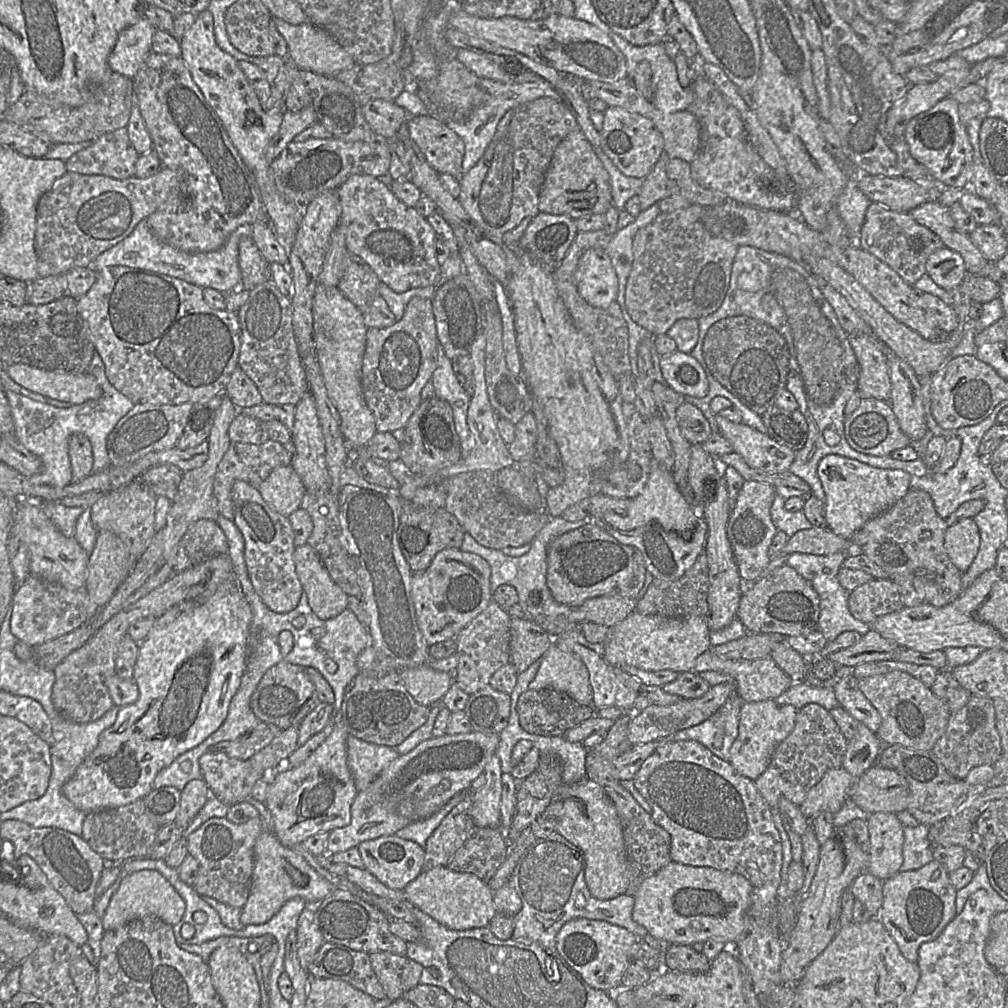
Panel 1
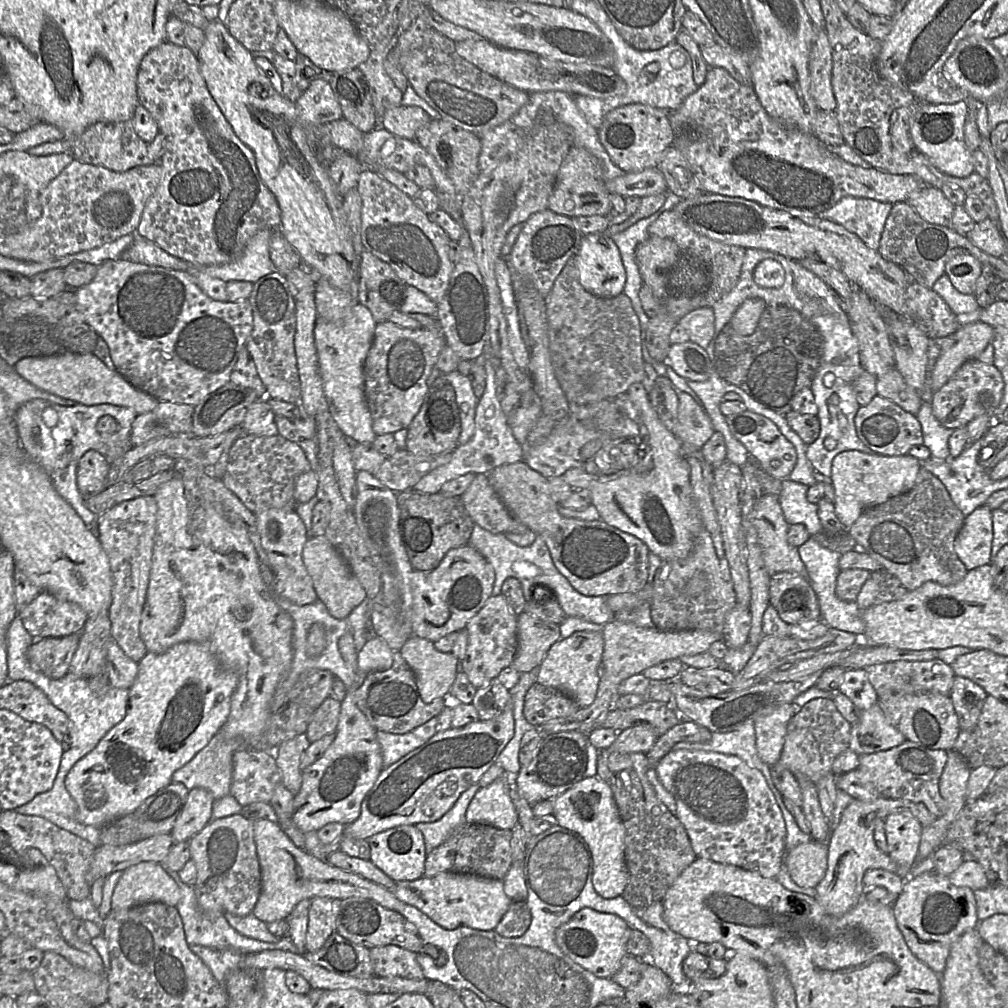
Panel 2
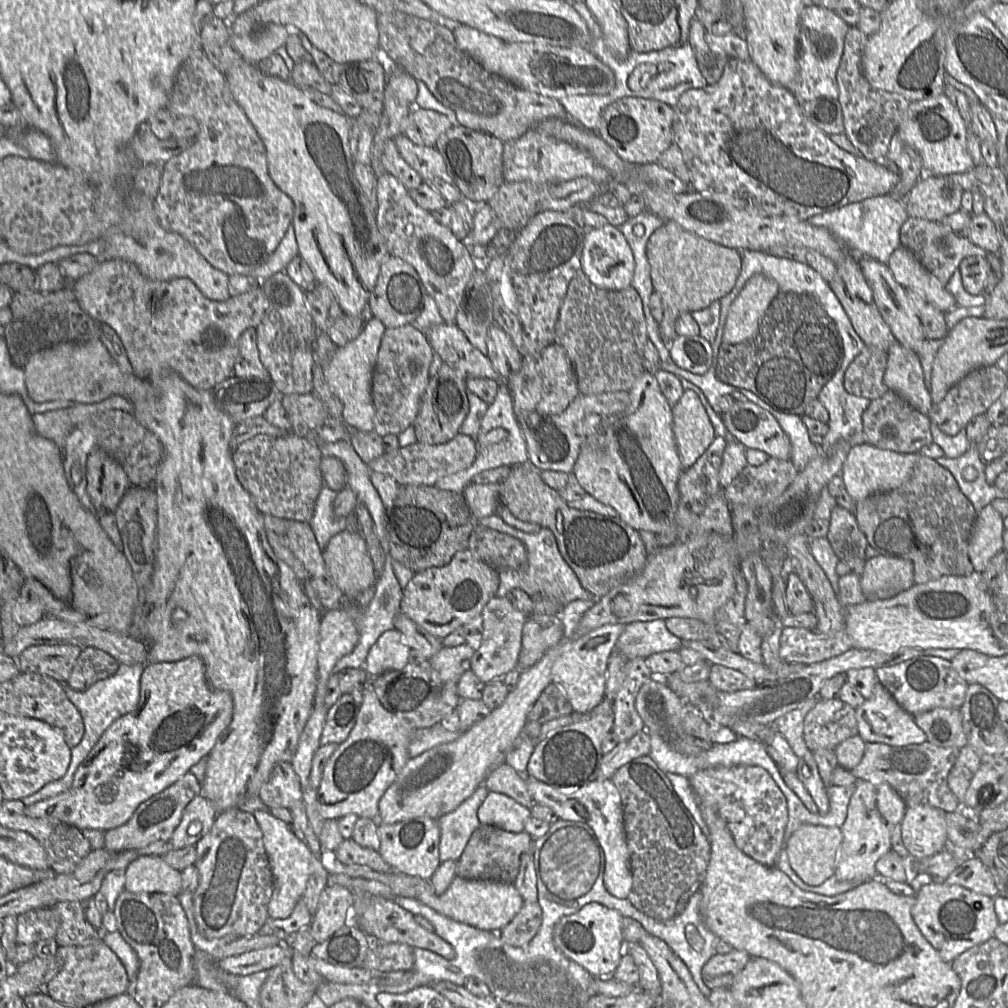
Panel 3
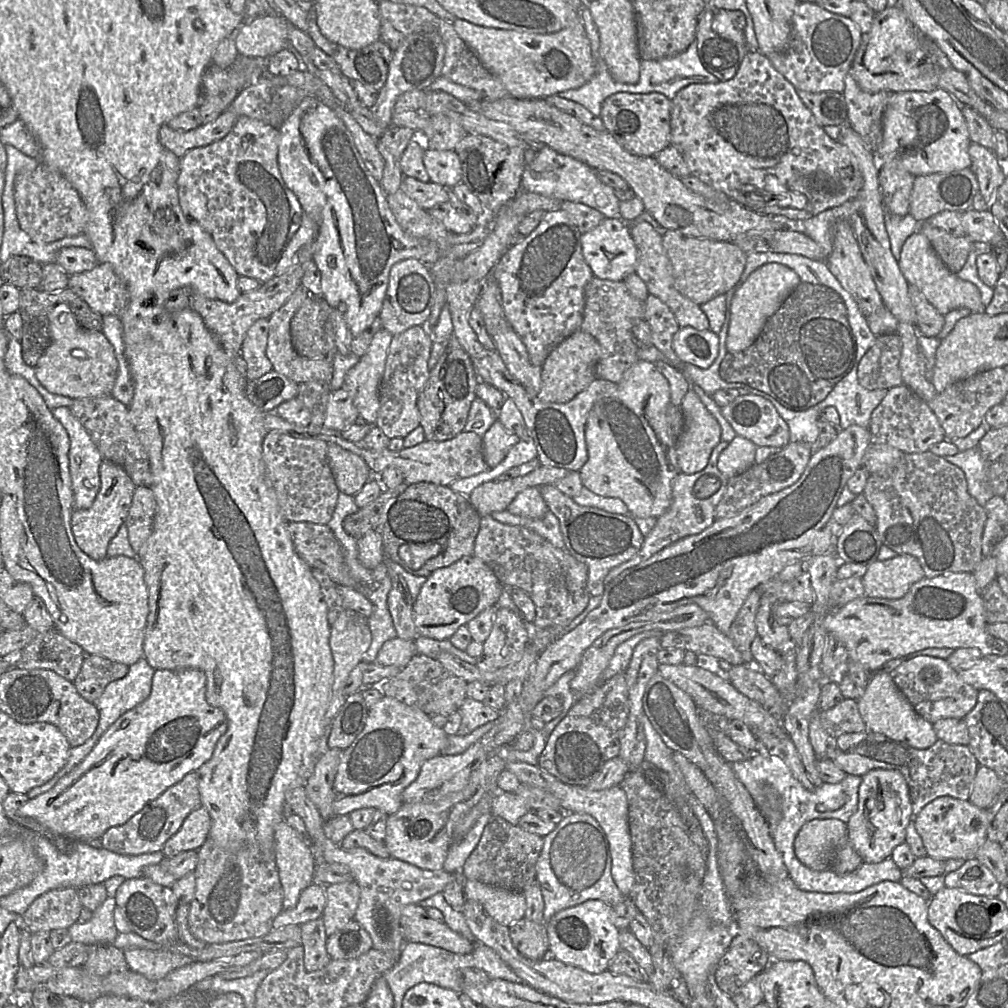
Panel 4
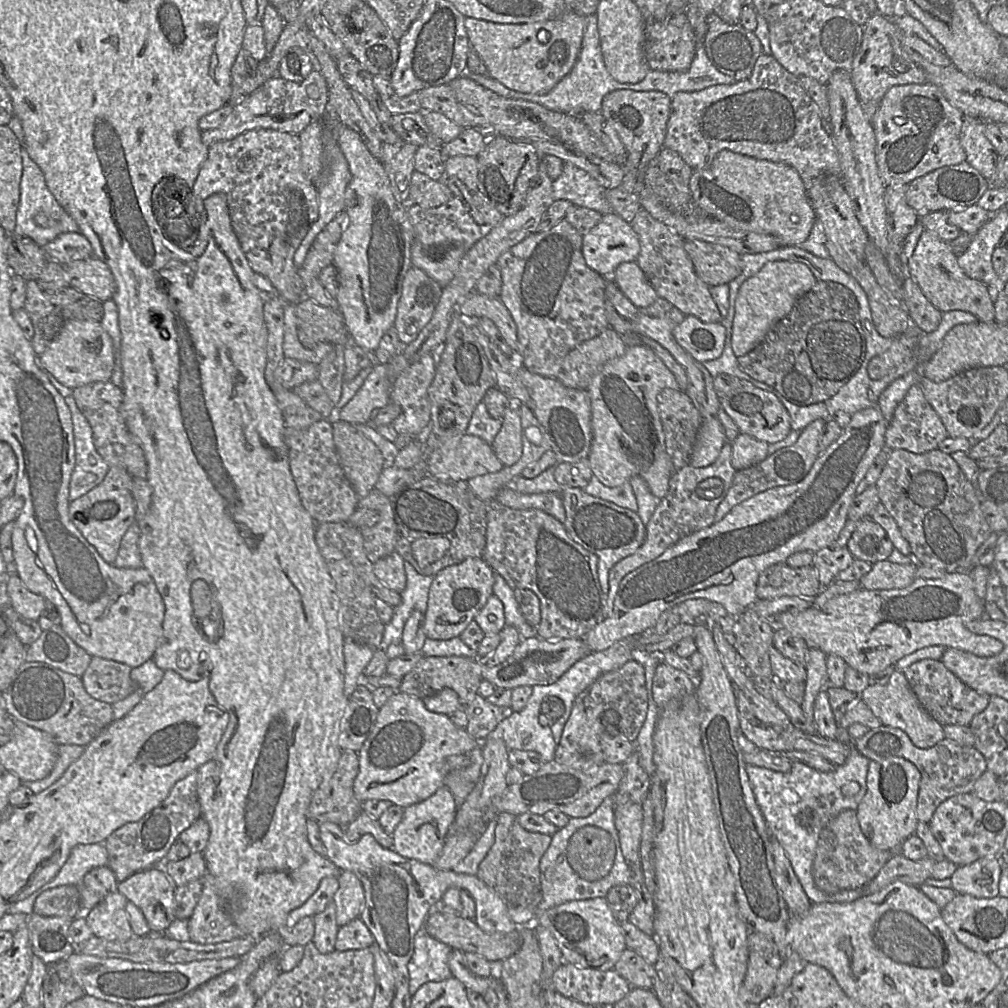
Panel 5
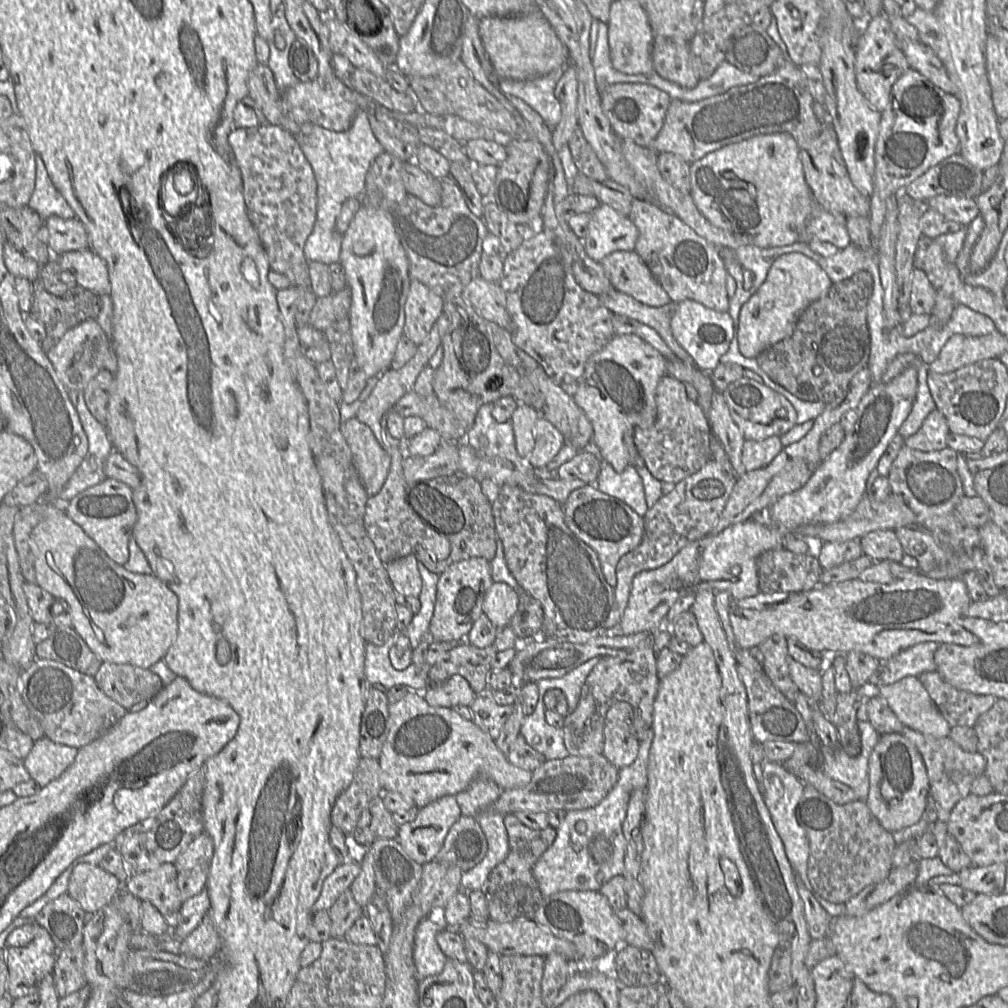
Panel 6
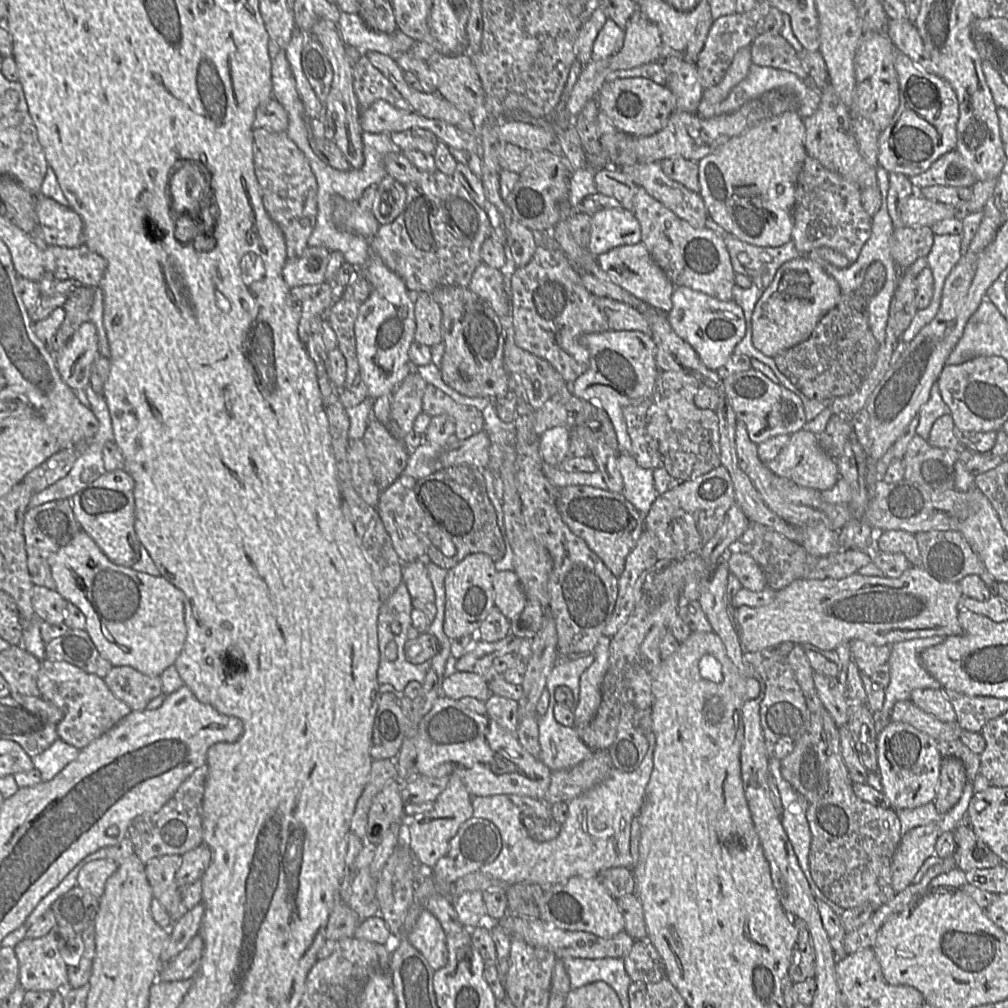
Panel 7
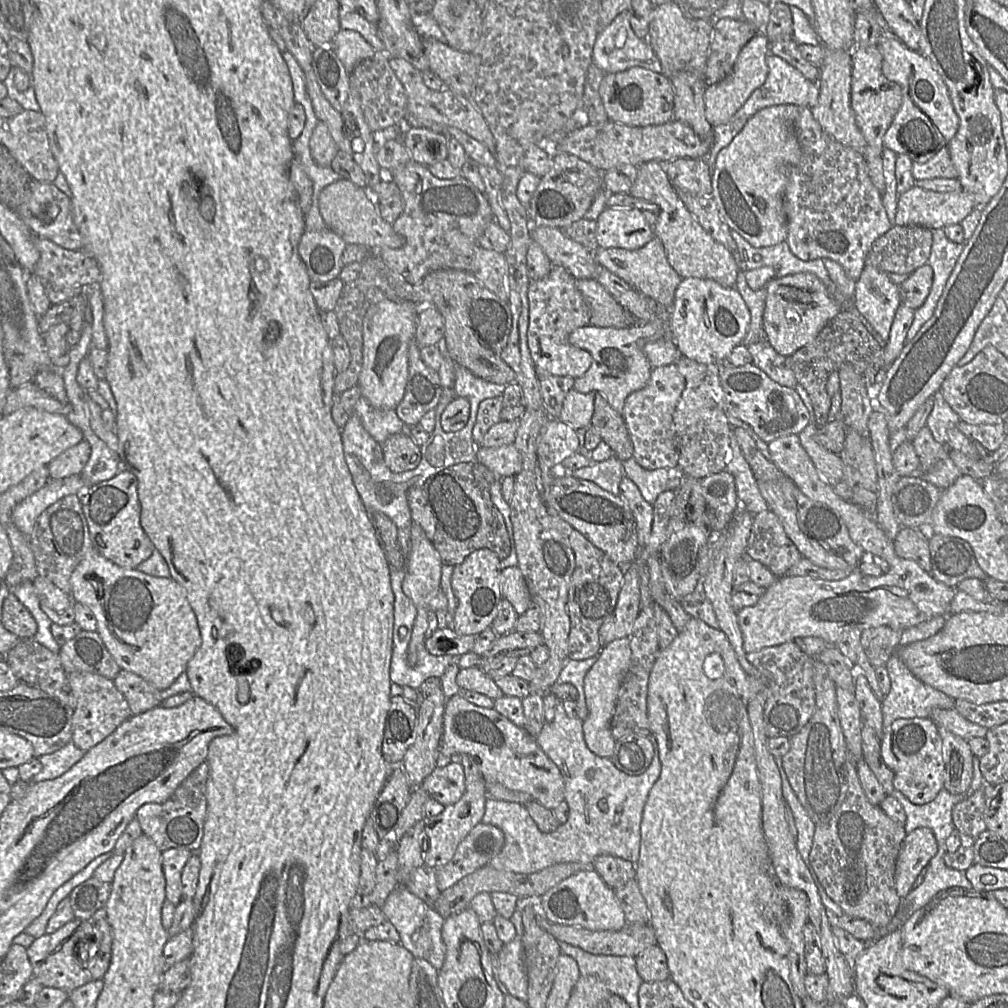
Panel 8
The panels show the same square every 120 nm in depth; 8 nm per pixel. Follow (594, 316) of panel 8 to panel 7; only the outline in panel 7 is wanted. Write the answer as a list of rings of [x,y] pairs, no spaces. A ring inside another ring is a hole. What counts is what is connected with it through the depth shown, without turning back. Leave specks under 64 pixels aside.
[[[594,297],[595,302],[607,320],[609,330],[635,330],[651,336],[646,317],[635,307],[607,297]]]

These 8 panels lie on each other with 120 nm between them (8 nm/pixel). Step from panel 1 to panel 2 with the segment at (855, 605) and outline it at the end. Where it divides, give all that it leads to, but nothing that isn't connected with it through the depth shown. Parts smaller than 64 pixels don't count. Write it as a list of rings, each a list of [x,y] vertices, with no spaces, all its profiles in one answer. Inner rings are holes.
[[[872,572],[859,592],[856,604],[861,611],[885,602],[895,601],[906,594],[902,583],[890,573]]]

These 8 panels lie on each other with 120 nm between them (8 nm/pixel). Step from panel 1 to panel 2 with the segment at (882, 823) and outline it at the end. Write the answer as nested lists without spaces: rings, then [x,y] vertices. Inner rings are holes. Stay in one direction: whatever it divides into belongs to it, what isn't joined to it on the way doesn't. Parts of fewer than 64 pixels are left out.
[[[908,812],[894,813],[884,820],[888,855],[898,866],[897,874],[903,878],[909,877],[909,870],[916,862],[923,826],[917,818]]]

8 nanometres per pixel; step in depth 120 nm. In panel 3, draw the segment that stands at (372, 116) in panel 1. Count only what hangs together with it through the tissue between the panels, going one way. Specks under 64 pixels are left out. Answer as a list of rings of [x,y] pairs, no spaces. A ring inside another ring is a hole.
[[[411,107],[404,119],[402,134],[418,145],[434,147],[438,138],[452,125],[447,116],[435,110]]]

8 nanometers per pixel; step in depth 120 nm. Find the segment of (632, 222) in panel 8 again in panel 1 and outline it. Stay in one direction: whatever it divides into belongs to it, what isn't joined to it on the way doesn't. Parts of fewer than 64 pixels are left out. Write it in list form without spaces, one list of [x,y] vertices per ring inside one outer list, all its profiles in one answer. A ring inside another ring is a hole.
[[[591,248],[579,259],[575,272],[579,295],[591,306],[606,309],[617,299],[618,277],[603,248]]]

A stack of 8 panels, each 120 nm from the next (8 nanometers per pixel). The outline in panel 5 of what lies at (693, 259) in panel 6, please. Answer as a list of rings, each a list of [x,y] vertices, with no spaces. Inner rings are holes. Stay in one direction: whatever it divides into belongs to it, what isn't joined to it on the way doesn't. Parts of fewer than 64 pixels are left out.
[[[644,208],[637,212],[630,224],[637,233],[641,245],[637,263],[658,297],[670,302],[685,316],[695,316],[707,324],[721,322],[722,317],[711,296],[710,287],[697,276],[684,248],[685,239],[669,226],[655,219]]]

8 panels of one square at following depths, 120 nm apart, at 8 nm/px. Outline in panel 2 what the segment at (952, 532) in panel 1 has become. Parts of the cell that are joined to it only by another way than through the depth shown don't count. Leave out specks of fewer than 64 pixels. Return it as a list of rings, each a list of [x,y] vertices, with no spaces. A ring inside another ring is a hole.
[[[983,505],[965,517],[955,539],[954,550],[970,571],[991,563],[992,541],[992,510]]]

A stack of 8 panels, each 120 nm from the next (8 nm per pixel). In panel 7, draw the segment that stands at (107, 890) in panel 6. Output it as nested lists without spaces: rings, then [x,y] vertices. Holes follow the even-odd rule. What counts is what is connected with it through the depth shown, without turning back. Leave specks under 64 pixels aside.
[[[111,859],[93,860],[84,865],[77,876],[77,886],[100,899],[109,877],[117,870],[118,864]]]

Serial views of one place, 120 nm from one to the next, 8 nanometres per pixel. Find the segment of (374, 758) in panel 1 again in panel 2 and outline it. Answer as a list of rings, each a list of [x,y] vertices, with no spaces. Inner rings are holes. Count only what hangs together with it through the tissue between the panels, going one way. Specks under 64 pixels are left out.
[[[377,731],[384,768],[392,765],[428,740],[417,737],[412,731],[405,734],[392,734]]]

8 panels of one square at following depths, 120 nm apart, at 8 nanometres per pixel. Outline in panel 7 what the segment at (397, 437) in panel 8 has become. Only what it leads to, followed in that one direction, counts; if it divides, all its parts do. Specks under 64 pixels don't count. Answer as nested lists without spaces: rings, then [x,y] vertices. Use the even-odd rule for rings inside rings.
[[[369,418],[362,441],[380,493],[390,486],[406,468],[409,451],[379,421]]]

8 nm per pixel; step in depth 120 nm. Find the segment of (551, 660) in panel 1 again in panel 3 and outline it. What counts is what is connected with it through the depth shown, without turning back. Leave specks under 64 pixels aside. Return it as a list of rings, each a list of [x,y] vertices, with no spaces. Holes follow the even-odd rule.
[[[607,624],[572,640],[569,648],[556,659],[551,668],[552,683],[558,685],[564,692],[574,713],[587,713],[604,699],[605,681],[608,659],[622,634],[626,624]]]

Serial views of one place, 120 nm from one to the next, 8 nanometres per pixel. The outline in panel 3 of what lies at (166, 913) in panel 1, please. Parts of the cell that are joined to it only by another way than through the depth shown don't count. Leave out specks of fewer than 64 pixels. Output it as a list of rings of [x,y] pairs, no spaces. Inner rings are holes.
[[[139,856],[125,869],[124,889],[133,893],[165,893],[178,896],[182,891],[181,873],[169,866],[161,856]]]

